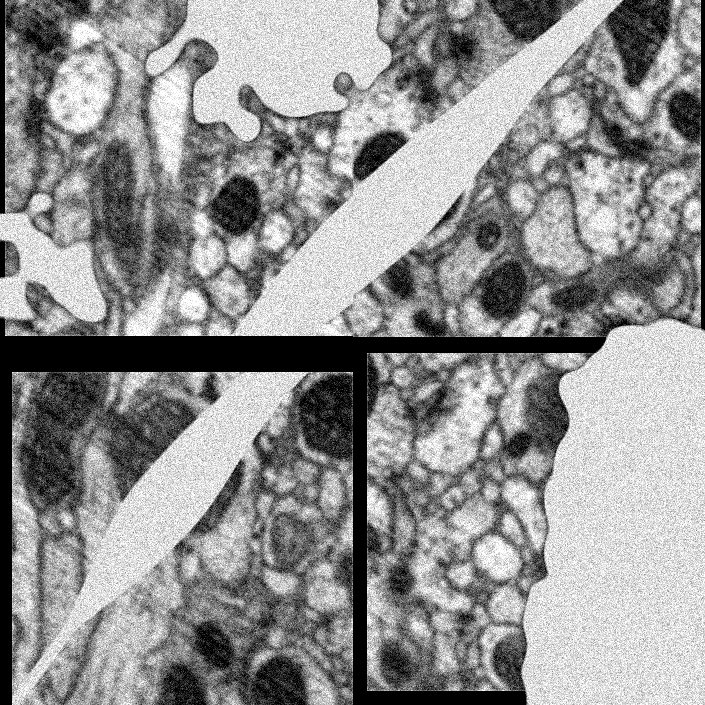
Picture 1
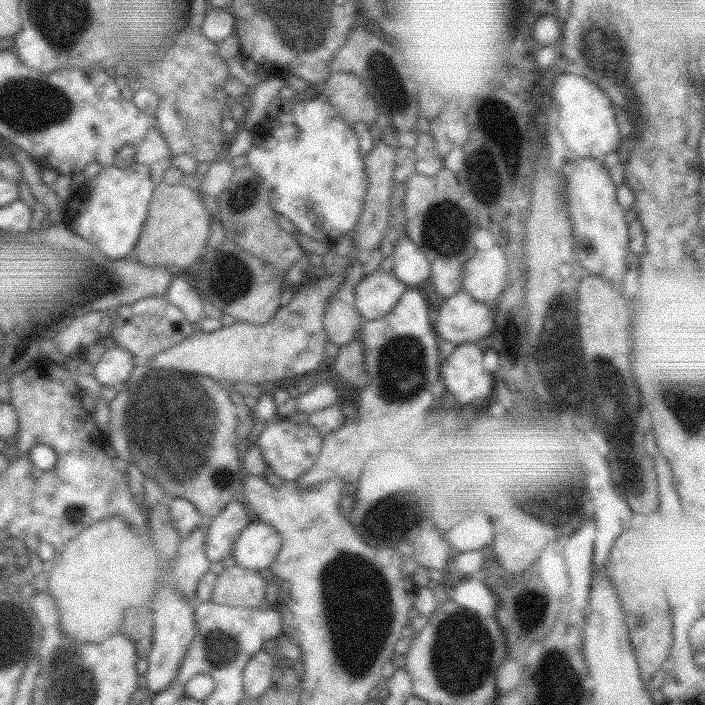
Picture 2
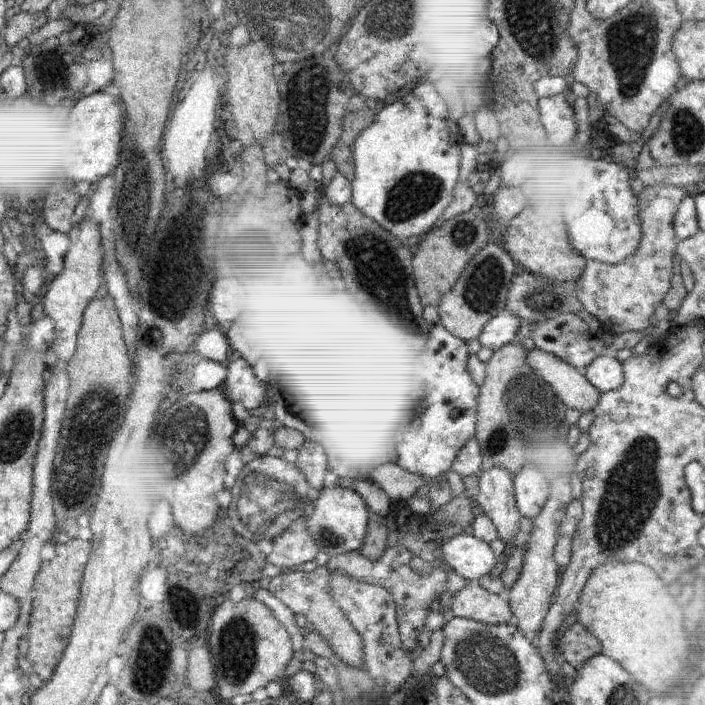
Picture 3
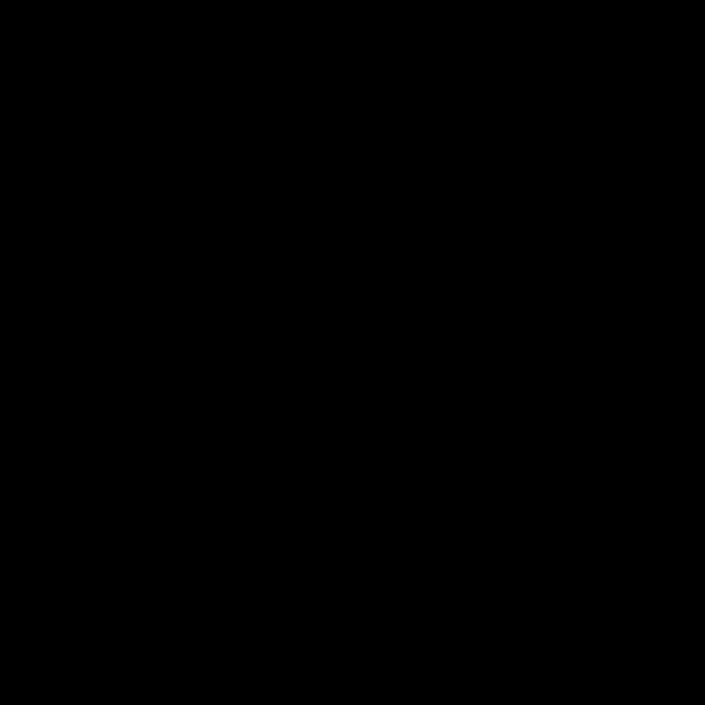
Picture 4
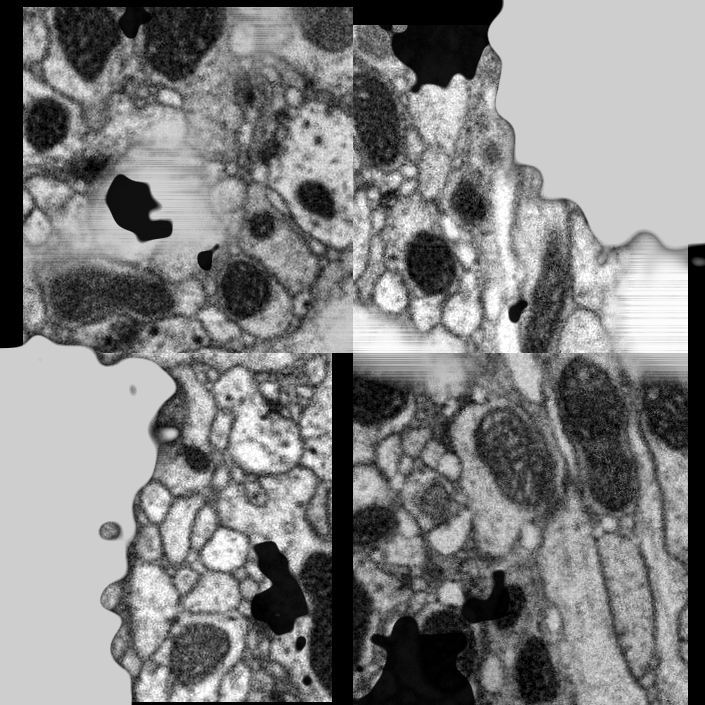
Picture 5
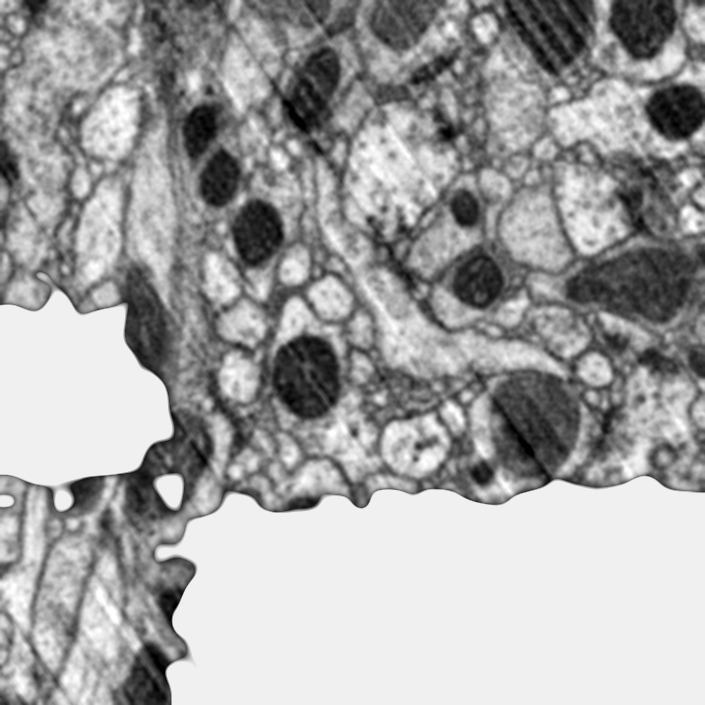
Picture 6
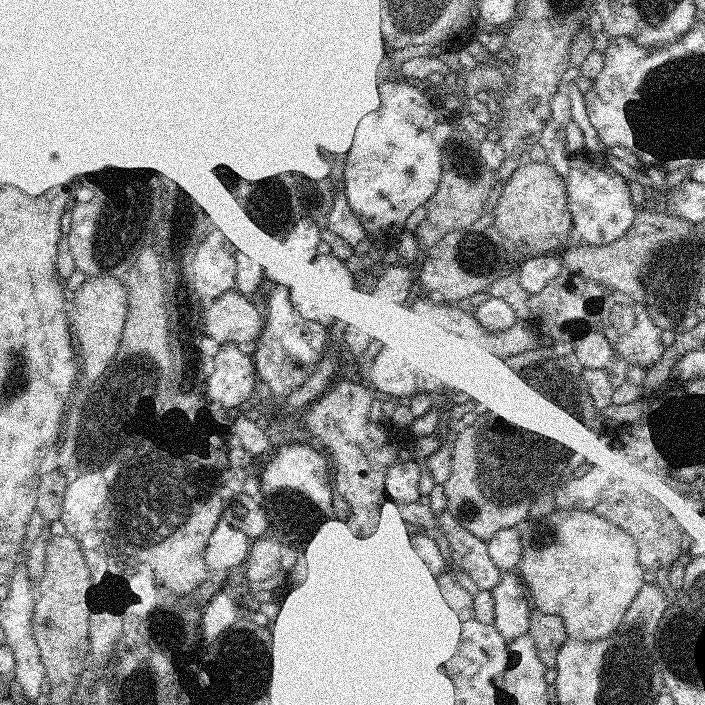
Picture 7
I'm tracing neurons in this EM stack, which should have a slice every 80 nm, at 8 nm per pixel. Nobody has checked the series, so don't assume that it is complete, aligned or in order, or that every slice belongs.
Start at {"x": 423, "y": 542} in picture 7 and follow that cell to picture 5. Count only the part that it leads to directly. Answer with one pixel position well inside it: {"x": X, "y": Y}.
{"x": 226, "y": 551}

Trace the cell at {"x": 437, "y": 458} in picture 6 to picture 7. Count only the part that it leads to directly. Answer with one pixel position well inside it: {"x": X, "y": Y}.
{"x": 403, "y": 482}

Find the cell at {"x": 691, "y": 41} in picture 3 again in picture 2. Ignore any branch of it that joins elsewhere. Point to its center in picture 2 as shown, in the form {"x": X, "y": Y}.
{"x": 0, "y": 12}

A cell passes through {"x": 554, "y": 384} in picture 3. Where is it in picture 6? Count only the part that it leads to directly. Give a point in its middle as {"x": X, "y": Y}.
{"x": 410, "y": 343}

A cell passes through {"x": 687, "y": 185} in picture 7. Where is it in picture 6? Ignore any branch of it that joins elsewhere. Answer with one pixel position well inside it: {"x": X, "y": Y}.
{"x": 692, "y": 221}

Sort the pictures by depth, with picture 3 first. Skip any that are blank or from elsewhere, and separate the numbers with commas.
3, 1, 5, 6, 2, 7

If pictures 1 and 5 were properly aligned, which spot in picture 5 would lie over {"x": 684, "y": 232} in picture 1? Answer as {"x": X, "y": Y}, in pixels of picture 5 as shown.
{"x": 50, "y": 244}

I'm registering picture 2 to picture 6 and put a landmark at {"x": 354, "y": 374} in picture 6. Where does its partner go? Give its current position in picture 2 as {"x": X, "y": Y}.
{"x": 350, "y": 374}

